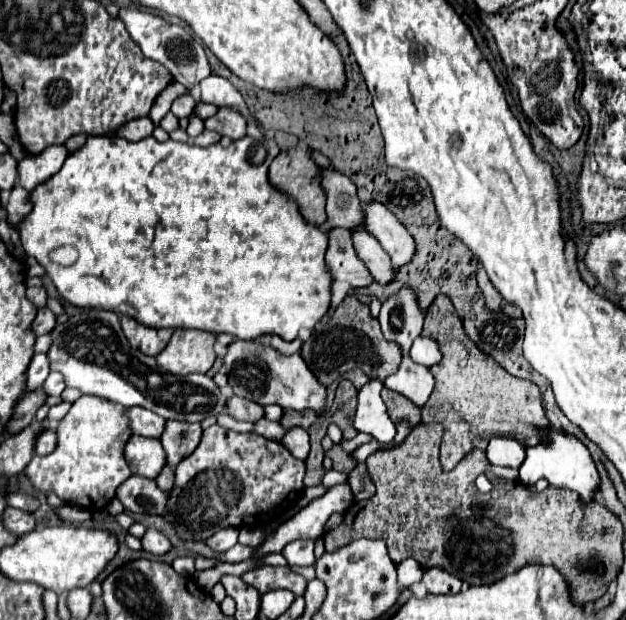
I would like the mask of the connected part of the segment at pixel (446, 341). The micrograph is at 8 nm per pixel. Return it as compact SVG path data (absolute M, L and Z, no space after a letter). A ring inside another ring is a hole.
M436 295L426 313L422 335L438 341L442 353L440 363L430 367L436 387L422 407L422 423L444 425L440 447L440 465L444 471L452 471L472 449L484 451L492 437L512 437L524 447L538 443L538 427L544 429L550 425L540 403L540 389L532 381L510 375L490 355L484 355L464 333L462 321L446 295Z

